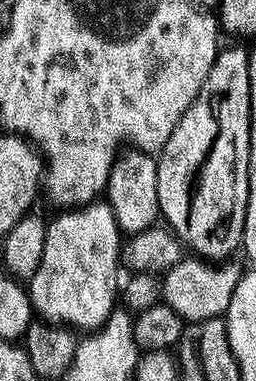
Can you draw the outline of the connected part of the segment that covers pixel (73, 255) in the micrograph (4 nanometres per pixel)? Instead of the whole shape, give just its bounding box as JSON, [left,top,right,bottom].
[28,200,123,332]

